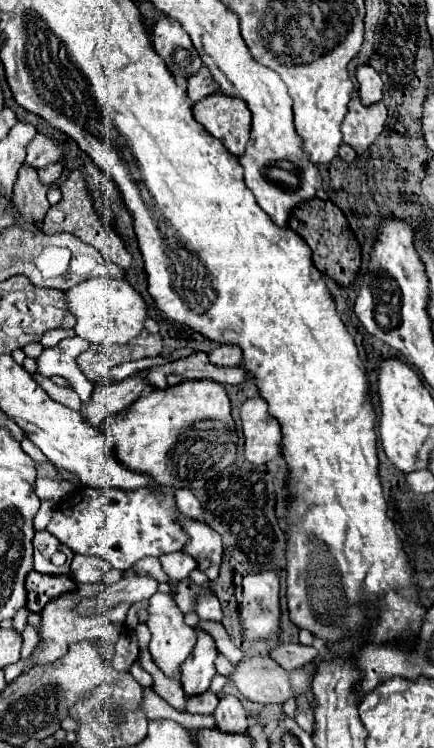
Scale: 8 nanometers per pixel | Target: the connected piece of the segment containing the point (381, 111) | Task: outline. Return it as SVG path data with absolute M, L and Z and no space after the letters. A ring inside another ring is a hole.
M353 98L349 104L349 112L341 124L343 142L349 144L357 154L363 154L385 130L385 122L387 108L381 102L369 108L363 106L359 98Z

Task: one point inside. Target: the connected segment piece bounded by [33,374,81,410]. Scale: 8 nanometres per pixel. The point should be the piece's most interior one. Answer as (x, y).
(65, 395)

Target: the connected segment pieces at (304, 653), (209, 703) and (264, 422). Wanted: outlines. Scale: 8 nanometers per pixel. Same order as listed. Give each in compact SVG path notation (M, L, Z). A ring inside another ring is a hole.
M279 644L271 650L271 656L275 658L277 664L281 664L285 670L299 668L311 660L315 660L319 652L313 646L303 646L303 644Z
M203 692L199 696L187 696L185 698L185 712L187 714L209 716L209 714L213 714L217 702L219 702L219 698L213 692Z
M251 398L241 406L245 458L253 464L267 464L281 456L281 426L269 414L263 398Z

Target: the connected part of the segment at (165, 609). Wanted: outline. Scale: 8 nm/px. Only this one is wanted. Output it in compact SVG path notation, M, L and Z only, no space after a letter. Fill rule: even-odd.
M157 592L155 596L151 596L147 612L149 612L147 626L151 630L149 652L153 656L153 662L159 666L159 670L165 676L169 676L173 680L179 680L179 676L181 676L181 664L193 652L193 646L195 646L195 628L191 628L191 626L187 626L183 622L183 612L175 606L175 602L171 600L169 594Z

